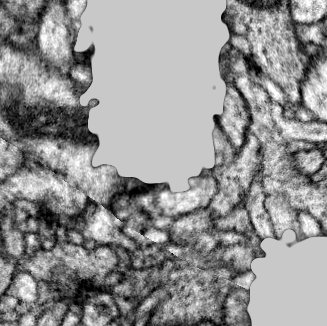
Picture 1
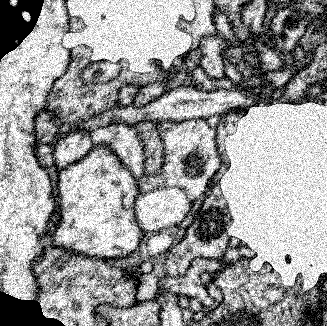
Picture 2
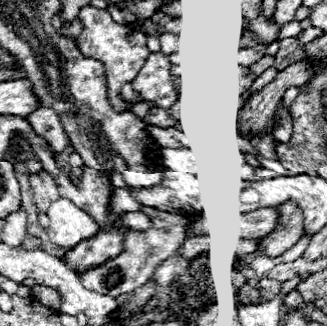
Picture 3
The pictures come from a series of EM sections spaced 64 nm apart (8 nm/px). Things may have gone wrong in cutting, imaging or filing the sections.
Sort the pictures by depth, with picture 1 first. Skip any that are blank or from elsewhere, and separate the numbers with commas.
1, 3, 2

